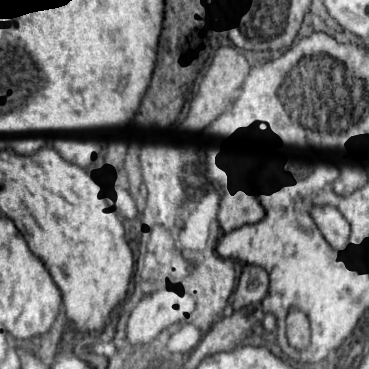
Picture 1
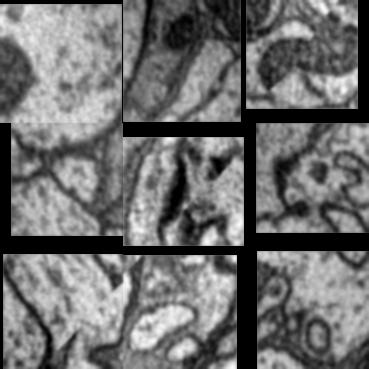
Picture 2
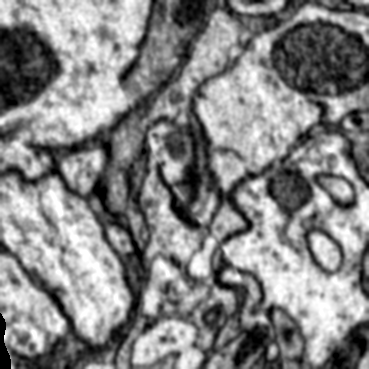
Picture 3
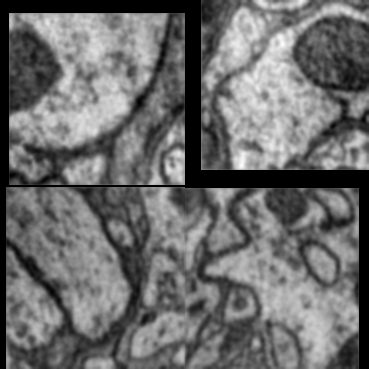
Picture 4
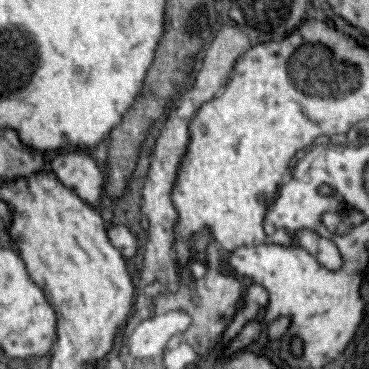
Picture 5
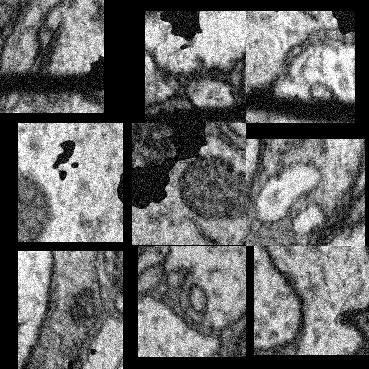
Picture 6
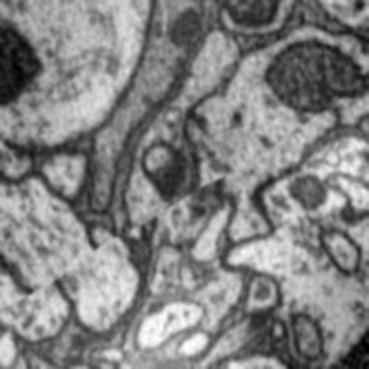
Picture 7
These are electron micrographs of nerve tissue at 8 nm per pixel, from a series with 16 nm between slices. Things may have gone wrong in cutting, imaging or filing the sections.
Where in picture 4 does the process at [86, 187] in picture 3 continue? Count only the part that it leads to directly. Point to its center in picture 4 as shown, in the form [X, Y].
[84, 173]

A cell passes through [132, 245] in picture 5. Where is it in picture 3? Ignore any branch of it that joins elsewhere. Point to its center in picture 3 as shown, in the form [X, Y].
[120, 239]

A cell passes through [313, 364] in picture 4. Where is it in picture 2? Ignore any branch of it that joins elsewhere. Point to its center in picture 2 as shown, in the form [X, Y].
[352, 301]

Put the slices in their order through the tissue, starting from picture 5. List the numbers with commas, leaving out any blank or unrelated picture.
5, 6, 2, 1, 7, 4, 3

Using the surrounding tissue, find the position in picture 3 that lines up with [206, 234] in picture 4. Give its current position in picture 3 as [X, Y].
[209, 221]

